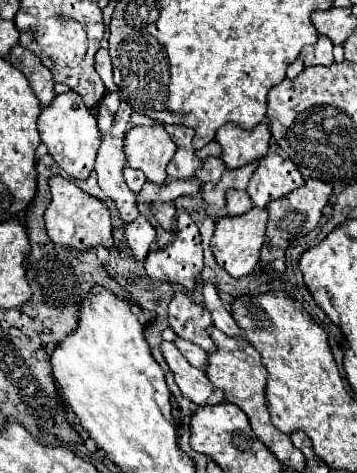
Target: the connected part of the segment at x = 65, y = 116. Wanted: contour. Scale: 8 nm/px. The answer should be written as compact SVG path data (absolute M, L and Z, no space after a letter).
M70 89L68 93L60 93L48 107L42 107L42 113L38 117L38 131L42 143L48 147L48 153L70 177L86 179L90 175L102 137L94 113L82 103L82 97L76 91Z

